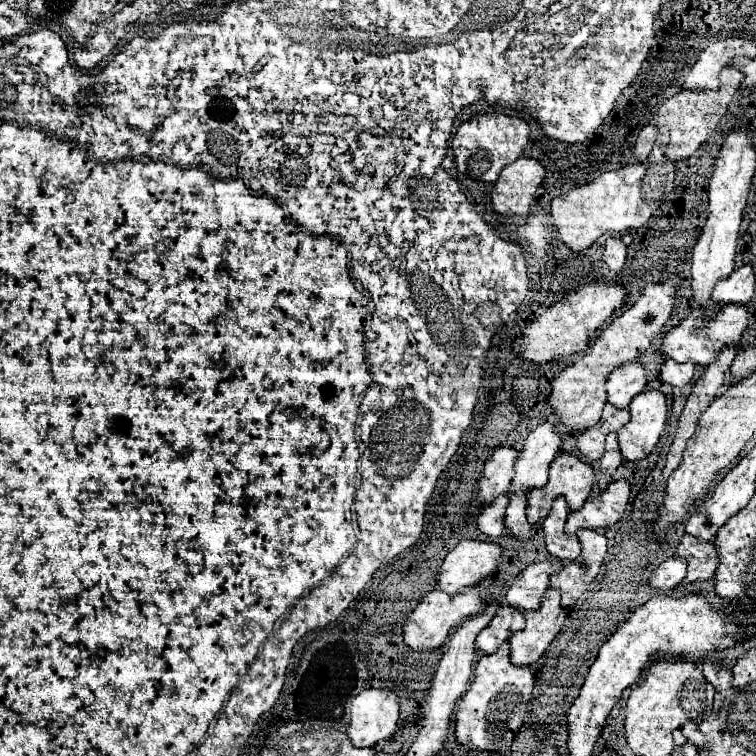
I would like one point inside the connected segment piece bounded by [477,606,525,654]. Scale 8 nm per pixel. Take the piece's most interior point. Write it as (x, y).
(508, 620)

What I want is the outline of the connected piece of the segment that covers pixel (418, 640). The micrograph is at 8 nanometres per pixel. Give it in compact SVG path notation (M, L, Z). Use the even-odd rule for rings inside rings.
M467 588L465 592L453 594L453 596L443 592L443 590L433 590L417 604L417 608L405 620L405 624L403 624L403 640L413 650L435 650L447 640L449 632L459 622L481 614L481 610L483 610L483 602L481 602L481 596L479 596L477 588Z

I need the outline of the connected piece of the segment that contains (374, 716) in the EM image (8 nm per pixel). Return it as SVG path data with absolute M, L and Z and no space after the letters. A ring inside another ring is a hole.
M369 688L369 690L363 690L361 694L353 696L353 700L351 700L351 722L347 726L347 734L349 734L351 742L359 748L375 746L379 740L391 738L395 734L397 720L399 720L399 696L391 690Z

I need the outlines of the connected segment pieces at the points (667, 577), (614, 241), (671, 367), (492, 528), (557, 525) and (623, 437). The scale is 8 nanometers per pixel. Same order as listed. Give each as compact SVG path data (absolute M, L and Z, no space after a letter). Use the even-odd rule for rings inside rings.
M671 556L653 572L649 584L653 588L673 588L685 578L685 572L687 572L687 560L681 556Z
M607 238L605 252L603 252L603 260L607 262L609 270L619 272L623 268L623 264L625 264L625 254L627 252L625 252L623 240L619 240L619 238Z
M667 358L661 366L661 380L671 384L671 386L685 386L691 378L693 378L693 372L695 372L695 364L693 362L685 362L685 364L679 364L671 358Z
M501 494L495 504L487 504L477 518L479 530L491 538L503 536L507 532L505 528L505 508L509 504L509 494Z
M563 496L555 498L553 508L549 516L543 520L543 532L545 532L545 544L549 554L553 554L559 560L575 560L581 552L581 542L575 536L567 536L563 526L569 516L569 506L563 500Z
M645 390L633 398L629 412L631 422L617 432L619 448L625 460L643 460L651 454L665 430L665 396L659 390Z

